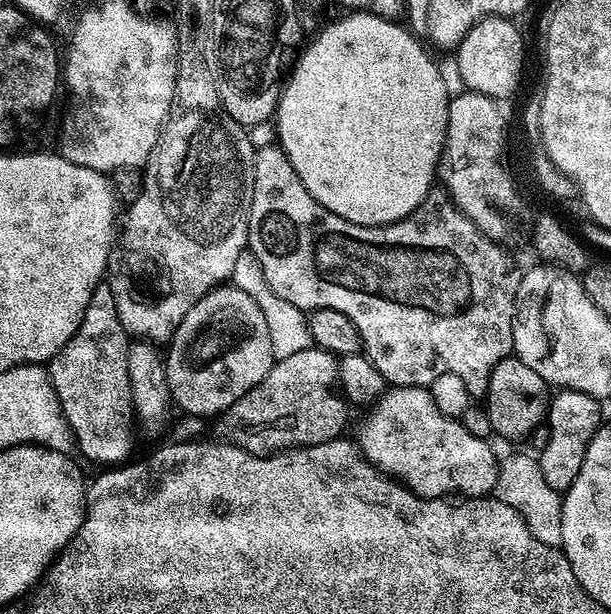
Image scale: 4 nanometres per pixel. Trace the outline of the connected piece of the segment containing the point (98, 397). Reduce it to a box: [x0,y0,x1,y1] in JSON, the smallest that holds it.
[47,281,134,465]

